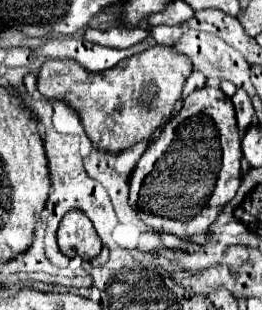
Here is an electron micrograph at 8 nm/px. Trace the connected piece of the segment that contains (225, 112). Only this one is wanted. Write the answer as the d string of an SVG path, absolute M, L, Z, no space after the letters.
M199 88L189 94L183 102L183 108L163 126L159 138L155 138L141 160L137 162L131 174L129 202L139 212L141 220L163 232L177 238L195 238L205 236L211 222L217 218L223 204L227 204L241 182L241 136L235 118L235 106L221 88Z

